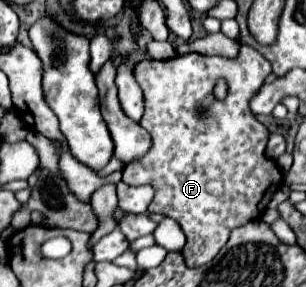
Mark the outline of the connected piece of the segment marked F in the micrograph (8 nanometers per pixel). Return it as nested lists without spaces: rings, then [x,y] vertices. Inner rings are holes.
[[[242,45],[240,53],[232,59],[220,55],[202,57],[198,53],[188,53],[166,61],[144,59],[134,67],[136,83],[144,93],[144,115],[140,125],[150,133],[152,147],[144,157],[130,161],[124,167],[122,181],[128,185],[154,187],[156,195],[148,209],[172,217],[180,223],[182,231],[186,233],[182,255],[188,267],[200,267],[212,261],[212,257],[216,257],[216,253],[226,245],[230,231],[258,219],[258,215],[266,209],[272,193],[282,183],[282,173],[276,161],[264,155],[270,133],[250,111],[250,99],[260,91],[268,73],[272,73],[272,65],[248,45]],[[218,77],[224,77],[230,85],[228,97],[224,101],[218,101],[212,93],[214,81]],[[198,107],[208,109],[206,119],[196,115]]]

